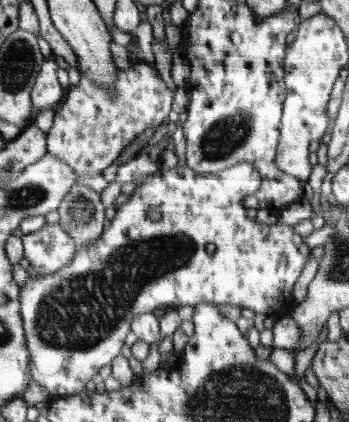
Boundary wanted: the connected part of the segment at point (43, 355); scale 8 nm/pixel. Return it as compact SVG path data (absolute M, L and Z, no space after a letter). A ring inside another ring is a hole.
M247 162L213 173L199 173L177 164L171 169L160 167L142 179L127 202L116 209L109 227L97 240L78 245L78 253L67 267L50 275L38 275L23 285L22 321L35 381L46 387L52 398L92 388L92 381L107 365L127 354L134 340L131 324L135 316L153 309L177 309L207 301L213 305L230 303L269 316L285 311L289 305L285 293L291 293L309 257L309 247L301 237L299 245L295 243L293 226L277 222L275 235L267 235L267 227L247 217L243 197L258 192L262 181L261 173ZM207 243L213 243L217 252L210 255L205 250Z

